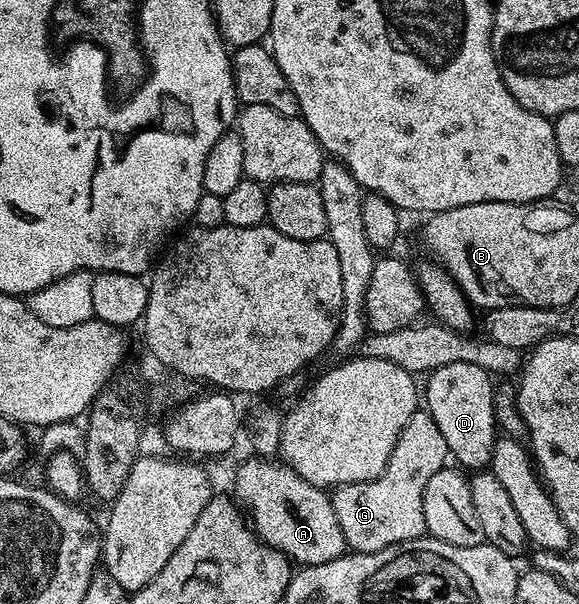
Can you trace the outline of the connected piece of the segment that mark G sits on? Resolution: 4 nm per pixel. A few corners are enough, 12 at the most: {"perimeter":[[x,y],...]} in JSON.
{"perimeter":[[416,410],[375,480],[334,489],[348,549],[427,531],[423,487],[448,463]]}

